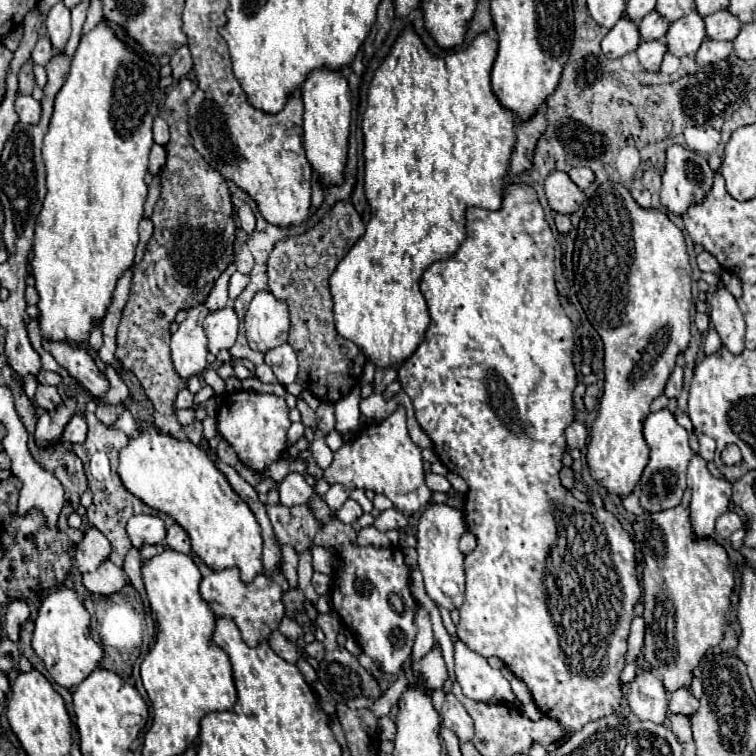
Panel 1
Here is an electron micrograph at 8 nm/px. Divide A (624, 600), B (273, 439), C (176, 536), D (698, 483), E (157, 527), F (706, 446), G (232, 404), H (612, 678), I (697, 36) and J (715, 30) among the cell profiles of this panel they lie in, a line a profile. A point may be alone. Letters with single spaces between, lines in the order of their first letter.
A H
B G
C
D
E
F
I
J

